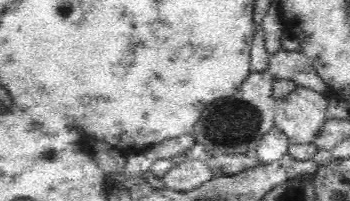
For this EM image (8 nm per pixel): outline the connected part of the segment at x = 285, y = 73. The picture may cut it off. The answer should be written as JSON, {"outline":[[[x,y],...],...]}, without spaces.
{"outline":[[[282,48],[272,53],[266,70],[274,76],[274,79],[289,79],[296,85],[309,87],[322,94],[330,89],[302,51],[287,51]]]}

